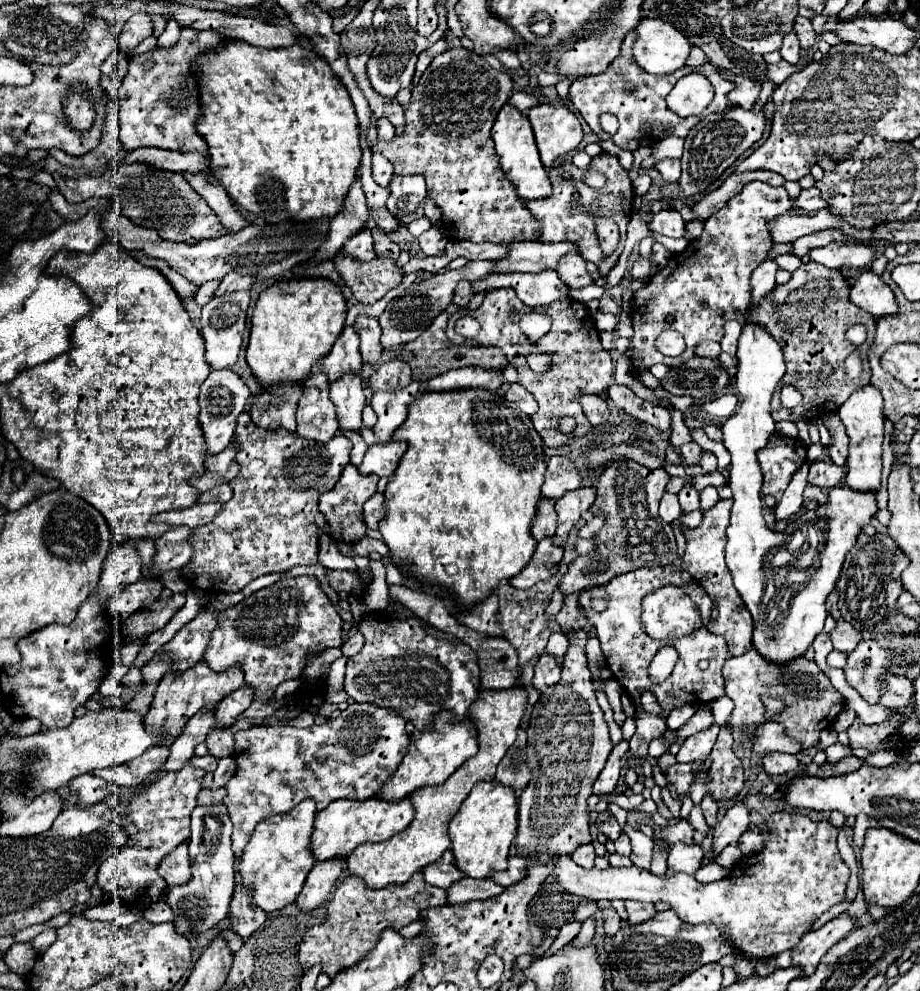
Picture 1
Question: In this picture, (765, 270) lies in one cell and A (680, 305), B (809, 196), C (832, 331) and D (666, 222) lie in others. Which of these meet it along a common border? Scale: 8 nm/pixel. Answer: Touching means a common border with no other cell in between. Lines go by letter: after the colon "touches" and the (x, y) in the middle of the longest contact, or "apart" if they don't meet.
A: touches (750, 282)
B: apart
C: touches (766, 296)
D: apart

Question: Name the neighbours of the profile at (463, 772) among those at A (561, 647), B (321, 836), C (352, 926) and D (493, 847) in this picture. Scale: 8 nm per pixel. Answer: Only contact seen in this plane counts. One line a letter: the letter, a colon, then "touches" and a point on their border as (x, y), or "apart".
A: apart
B: touches (390, 836)
C: touches (384, 886)
D: touches (461, 805)

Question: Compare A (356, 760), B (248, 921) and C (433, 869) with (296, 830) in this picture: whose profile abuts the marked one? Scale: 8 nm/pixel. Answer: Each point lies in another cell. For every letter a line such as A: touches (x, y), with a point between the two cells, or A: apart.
A: touches (277, 814)
B: touches (250, 897)
C: apart

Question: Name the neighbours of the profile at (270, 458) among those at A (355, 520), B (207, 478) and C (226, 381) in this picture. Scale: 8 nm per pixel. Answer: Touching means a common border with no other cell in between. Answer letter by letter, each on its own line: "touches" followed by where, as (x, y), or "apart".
A: touches (325, 493)
B: touches (235, 462)
C: touches (235, 426)

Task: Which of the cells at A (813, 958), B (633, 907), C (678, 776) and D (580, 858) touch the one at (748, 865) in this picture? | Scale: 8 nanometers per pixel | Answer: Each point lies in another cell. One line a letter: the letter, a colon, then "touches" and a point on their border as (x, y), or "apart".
A: touches (800, 938)
B: touches (640, 900)
C: apart
D: touches (579, 865)

